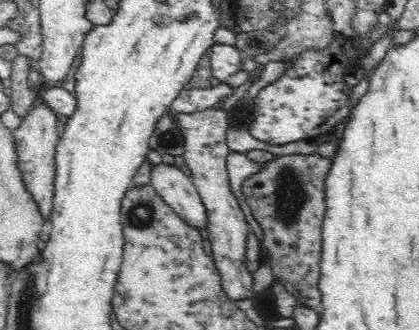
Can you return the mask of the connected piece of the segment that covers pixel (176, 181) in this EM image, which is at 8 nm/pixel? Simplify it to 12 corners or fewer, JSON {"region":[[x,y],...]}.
{"region":[[171,161],[151,165],[150,183],[187,224],[207,225],[191,178]]}

